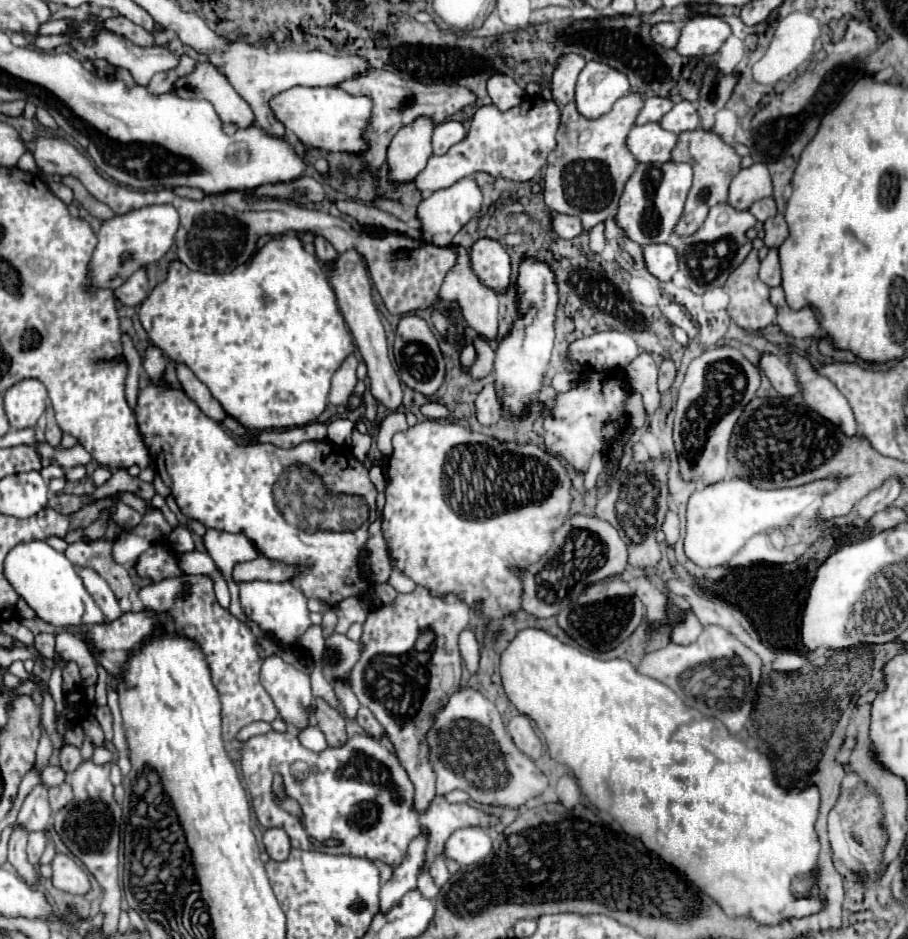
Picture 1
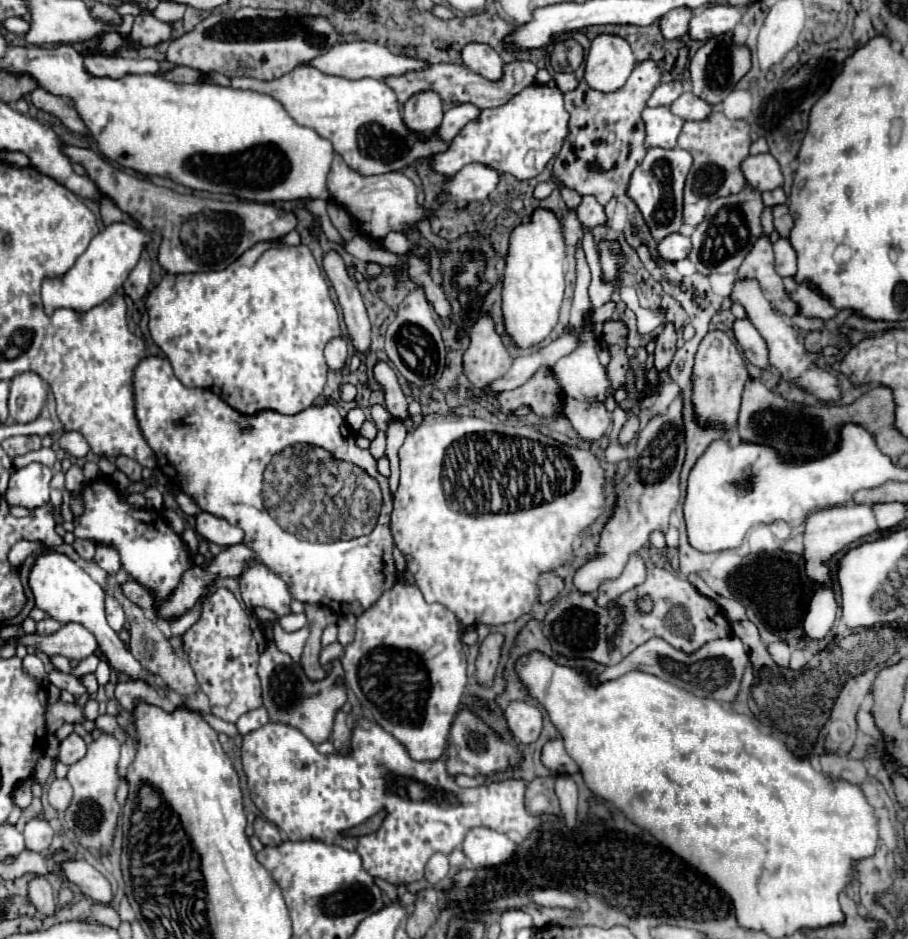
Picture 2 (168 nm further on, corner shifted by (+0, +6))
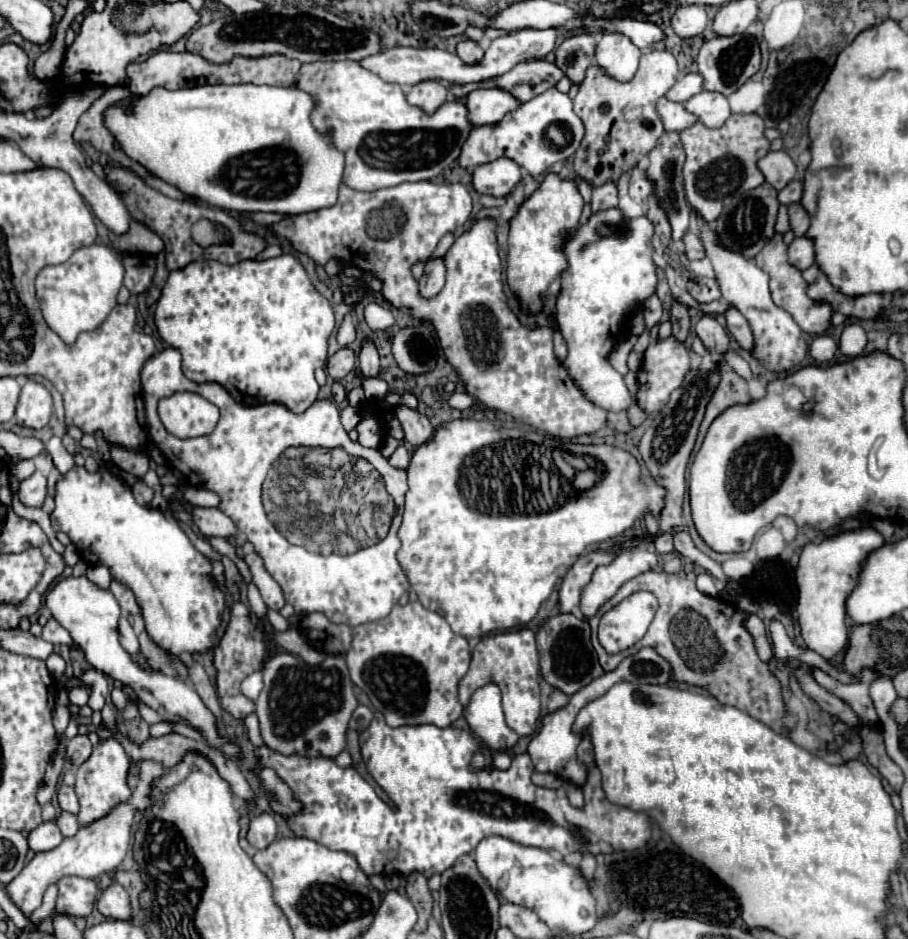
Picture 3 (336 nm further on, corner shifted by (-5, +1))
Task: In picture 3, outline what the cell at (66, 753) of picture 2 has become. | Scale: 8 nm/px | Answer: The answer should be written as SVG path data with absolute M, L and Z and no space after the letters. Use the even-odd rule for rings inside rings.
M75 736L67 742L67 758L71 760L73 768L79 768L91 756L91 742L87 736Z

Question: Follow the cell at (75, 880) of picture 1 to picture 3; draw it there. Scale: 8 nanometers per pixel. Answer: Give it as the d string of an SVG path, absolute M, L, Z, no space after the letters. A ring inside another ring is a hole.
M111 882L99 896L97 900L97 910L105 918L115 918L115 920L129 920L131 918L131 906L129 906L129 896L121 888L121 884Z

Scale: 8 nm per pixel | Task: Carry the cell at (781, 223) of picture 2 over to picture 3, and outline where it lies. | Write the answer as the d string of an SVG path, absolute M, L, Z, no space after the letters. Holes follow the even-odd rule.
M791 204L789 206L789 224L795 236L805 236L809 228L809 216L801 204Z

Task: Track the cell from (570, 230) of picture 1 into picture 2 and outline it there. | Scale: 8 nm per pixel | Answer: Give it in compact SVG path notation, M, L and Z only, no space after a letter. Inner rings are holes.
M586 195L586 197L582 199L576 215L578 215L578 221L580 221L584 227L596 227L596 225L606 223L604 207L596 201L594 195Z

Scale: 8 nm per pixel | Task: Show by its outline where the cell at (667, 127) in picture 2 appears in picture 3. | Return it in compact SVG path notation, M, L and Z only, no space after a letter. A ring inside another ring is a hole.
M661 98L657 102L657 112L659 112L659 118L665 126L665 132L683 132L685 128L689 128L697 122L697 116L689 114L683 104L669 102L665 98Z

